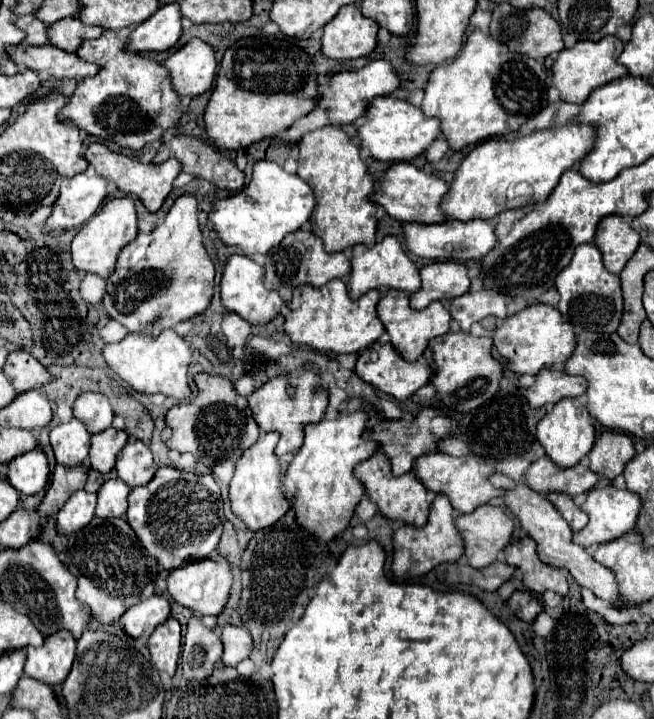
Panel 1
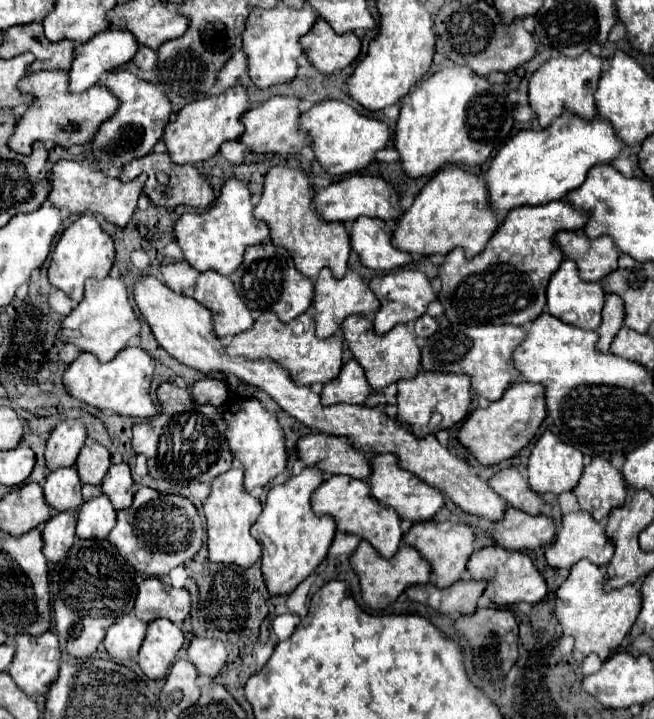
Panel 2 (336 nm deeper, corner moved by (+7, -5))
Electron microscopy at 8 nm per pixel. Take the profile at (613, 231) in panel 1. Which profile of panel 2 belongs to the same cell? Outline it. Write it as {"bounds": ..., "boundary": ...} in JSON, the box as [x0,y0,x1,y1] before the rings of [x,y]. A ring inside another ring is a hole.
{"bounds":[555,230,619,282],"boundary":[[[563,230],[555,236],[559,248],[563,250],[563,254],[571,260],[577,262],[579,266],[579,276],[585,280],[585,282],[601,282],[607,274],[611,274],[615,268],[617,268],[617,260],[619,260],[619,250],[615,246],[615,240],[611,240],[609,236],[601,236],[601,238],[587,238],[585,232],[581,230]]]}

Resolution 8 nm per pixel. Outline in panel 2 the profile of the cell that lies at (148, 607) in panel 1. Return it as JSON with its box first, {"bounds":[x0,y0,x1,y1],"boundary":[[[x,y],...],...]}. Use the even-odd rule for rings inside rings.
{"bounds":[103,616,147,662],"boundary":[[[123,616],[119,618],[109,630],[103,640],[109,656],[113,662],[127,662],[133,660],[145,640],[147,624],[141,622],[137,616]]]}

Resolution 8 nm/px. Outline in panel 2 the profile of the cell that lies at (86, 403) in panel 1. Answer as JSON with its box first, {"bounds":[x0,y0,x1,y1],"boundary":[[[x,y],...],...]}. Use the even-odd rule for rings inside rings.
{"bounds":[45,418,87,470],"boundary":[[[69,418],[59,422],[47,440],[47,450],[45,450],[47,468],[57,470],[61,466],[73,466],[79,450],[85,444],[85,438],[87,438],[87,428],[83,420]]]}

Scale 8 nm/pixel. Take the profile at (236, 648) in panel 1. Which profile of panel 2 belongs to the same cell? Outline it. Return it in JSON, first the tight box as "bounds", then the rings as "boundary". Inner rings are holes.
{"bounds":[187,638,227,678],"boundary":[[[193,638],[187,654],[197,672],[209,678],[215,678],[227,662],[227,648],[217,638]]]}

